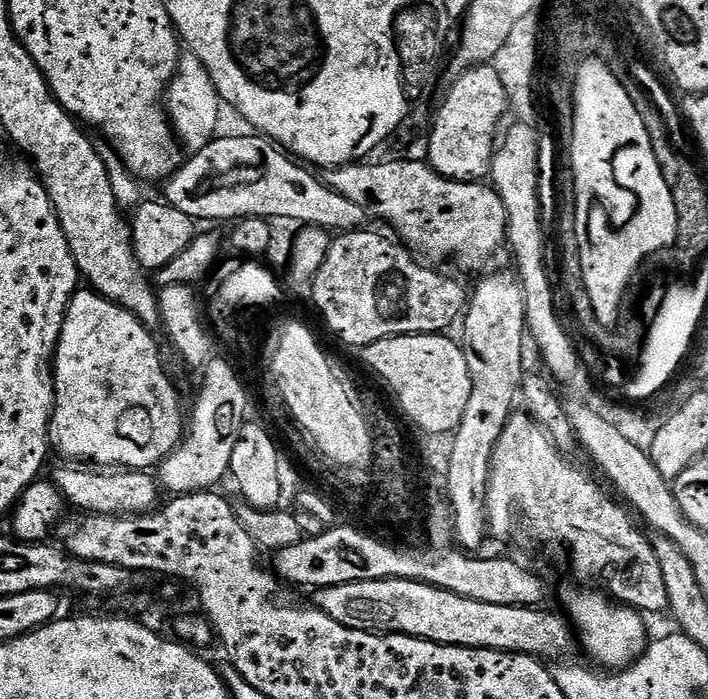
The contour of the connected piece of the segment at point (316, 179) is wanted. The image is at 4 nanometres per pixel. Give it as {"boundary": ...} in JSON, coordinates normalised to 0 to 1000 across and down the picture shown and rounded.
{"boundary":[[[311,192],[285,215],[270,219],[254,239],[230,259],[230,285],[257,300],[257,306],[263,306],[274,318],[332,318],[352,309],[391,309],[395,315],[419,315],[419,322],[424,323],[460,326],[476,333],[494,332],[513,322],[508,320],[514,309],[517,310],[513,295],[465,269],[445,245],[436,243],[411,222],[403,220],[377,195],[355,193]]]}

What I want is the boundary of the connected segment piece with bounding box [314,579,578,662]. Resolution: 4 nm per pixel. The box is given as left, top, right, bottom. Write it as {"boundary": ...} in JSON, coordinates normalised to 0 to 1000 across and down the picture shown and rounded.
{"boundary":[[[595,830],[489,833],[483,838],[445,843],[444,853],[444,868],[472,884],[472,890],[513,904],[589,910],[614,921],[640,921],[648,927],[737,933],[768,947],[797,947],[816,933],[816,911],[795,880],[763,876],[761,868],[669,860]]]}

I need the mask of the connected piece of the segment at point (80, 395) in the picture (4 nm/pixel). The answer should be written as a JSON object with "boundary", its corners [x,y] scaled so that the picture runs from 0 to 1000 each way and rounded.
{"boundary":[[[109,416],[96,433],[96,448],[90,452],[90,465],[85,474],[85,486],[79,492],[76,511],[76,542],[79,545],[79,581],[73,585],[73,604],[68,608],[68,634],[72,645],[92,652],[96,661],[123,661],[130,667],[162,667],[169,672],[215,672],[249,642],[263,612],[263,595],[254,591],[254,567],[232,528],[232,515],[226,511],[226,498],[213,481],[210,465],[202,464],[188,446],[179,446],[169,436],[147,428],[134,416]]]}

